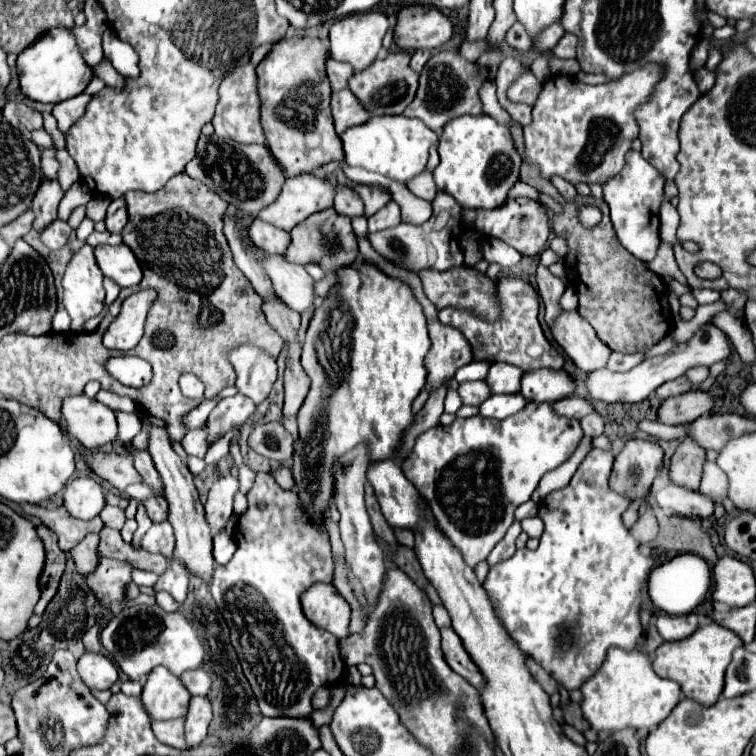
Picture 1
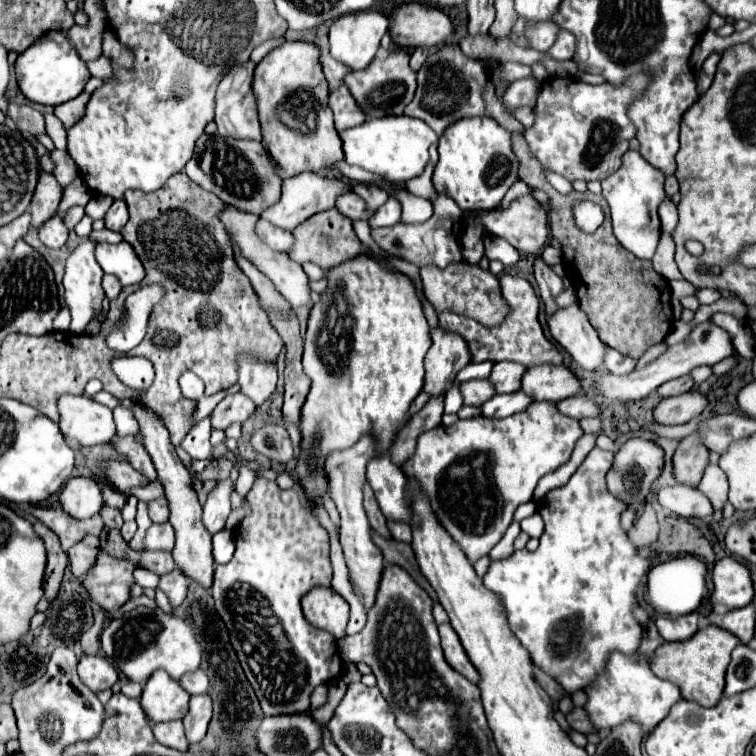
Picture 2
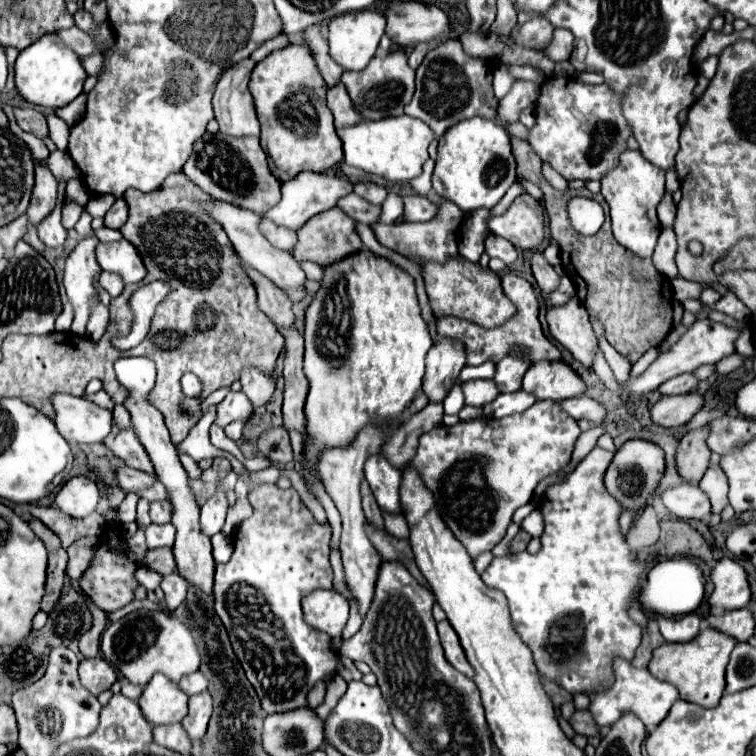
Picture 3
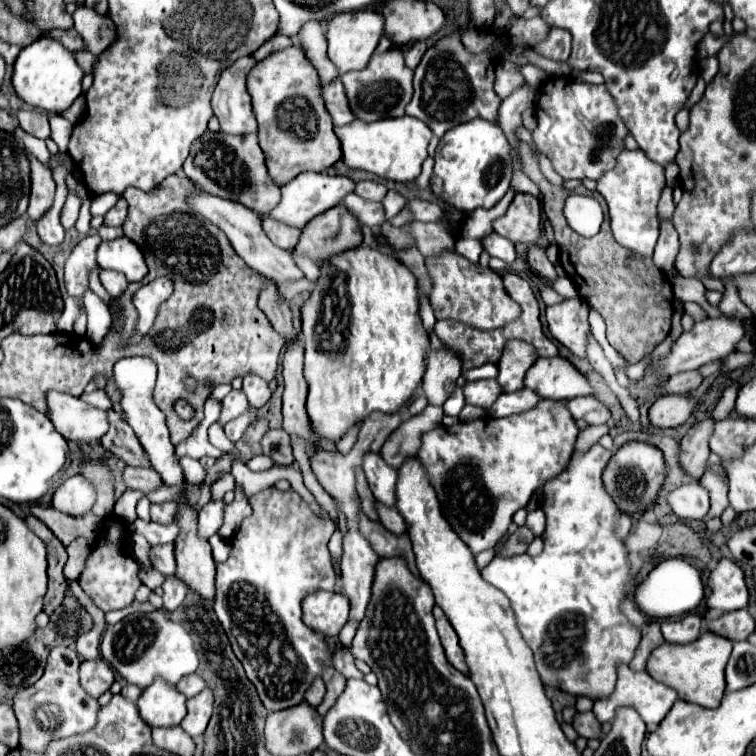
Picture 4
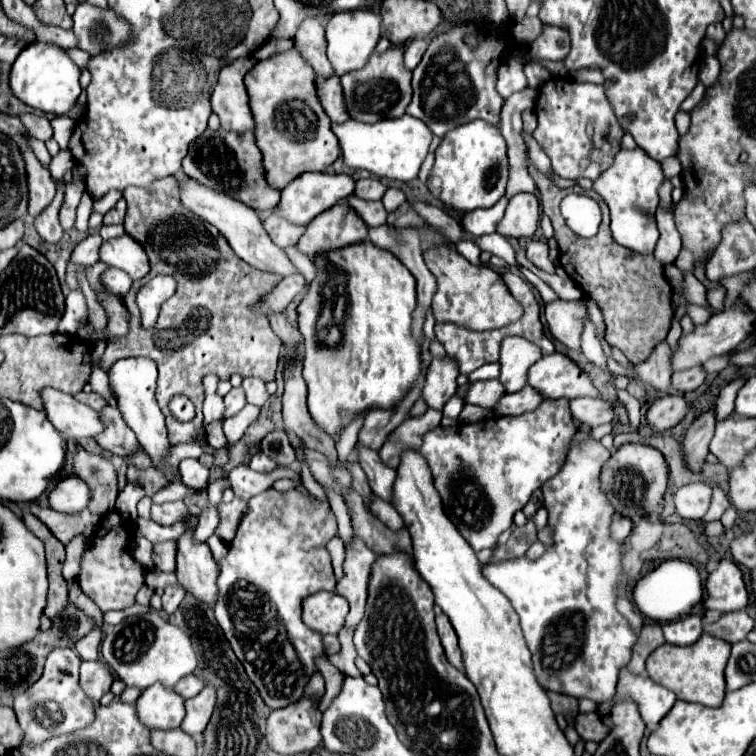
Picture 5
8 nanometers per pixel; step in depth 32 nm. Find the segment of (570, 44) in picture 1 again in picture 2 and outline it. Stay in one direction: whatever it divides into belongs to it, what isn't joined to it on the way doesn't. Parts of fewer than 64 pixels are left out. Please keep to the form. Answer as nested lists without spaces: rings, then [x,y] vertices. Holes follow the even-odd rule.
[[[560,30],[558,36],[556,36],[556,42],[548,50],[548,54],[554,60],[570,60],[572,58],[572,52],[574,52],[574,46],[576,46],[574,34],[570,34],[568,30]]]

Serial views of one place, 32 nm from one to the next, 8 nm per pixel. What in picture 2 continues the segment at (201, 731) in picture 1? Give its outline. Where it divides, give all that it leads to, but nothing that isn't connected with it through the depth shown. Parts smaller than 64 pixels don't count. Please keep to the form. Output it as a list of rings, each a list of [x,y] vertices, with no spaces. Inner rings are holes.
[[[208,694],[190,696],[190,710],[188,710],[186,718],[182,720],[190,744],[196,744],[206,736],[206,728],[208,728],[210,718],[212,718],[212,700],[210,700],[210,696]]]

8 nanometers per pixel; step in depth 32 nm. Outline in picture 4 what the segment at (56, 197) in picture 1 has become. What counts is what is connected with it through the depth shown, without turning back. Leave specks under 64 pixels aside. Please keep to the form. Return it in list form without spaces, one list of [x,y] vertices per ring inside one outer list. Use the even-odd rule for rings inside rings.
[[[28,154],[30,162],[30,206],[28,206],[28,216],[32,220],[38,220],[54,200],[56,192],[56,182],[52,178],[52,172],[48,166],[40,164],[34,154]]]

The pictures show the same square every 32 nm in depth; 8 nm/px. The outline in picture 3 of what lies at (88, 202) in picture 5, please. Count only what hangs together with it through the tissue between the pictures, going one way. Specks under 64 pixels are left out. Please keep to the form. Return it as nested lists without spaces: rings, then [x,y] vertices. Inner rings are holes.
[[[84,206],[84,212],[82,212],[82,216],[80,216],[80,220],[76,222],[76,232],[80,234],[80,236],[90,236],[92,234],[92,228],[90,228],[90,222],[92,222],[92,216],[86,212],[86,206]]]

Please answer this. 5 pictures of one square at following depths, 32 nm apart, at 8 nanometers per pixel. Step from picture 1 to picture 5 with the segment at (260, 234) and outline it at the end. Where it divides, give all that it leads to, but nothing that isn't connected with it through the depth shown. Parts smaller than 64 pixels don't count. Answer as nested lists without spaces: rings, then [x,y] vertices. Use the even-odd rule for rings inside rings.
[[[270,214],[266,220],[264,220],[264,228],[268,232],[268,236],[272,238],[272,242],[280,248],[286,248],[286,246],[292,246],[300,240],[300,236],[304,234],[306,226],[298,226],[298,224],[292,224],[276,214]]]

